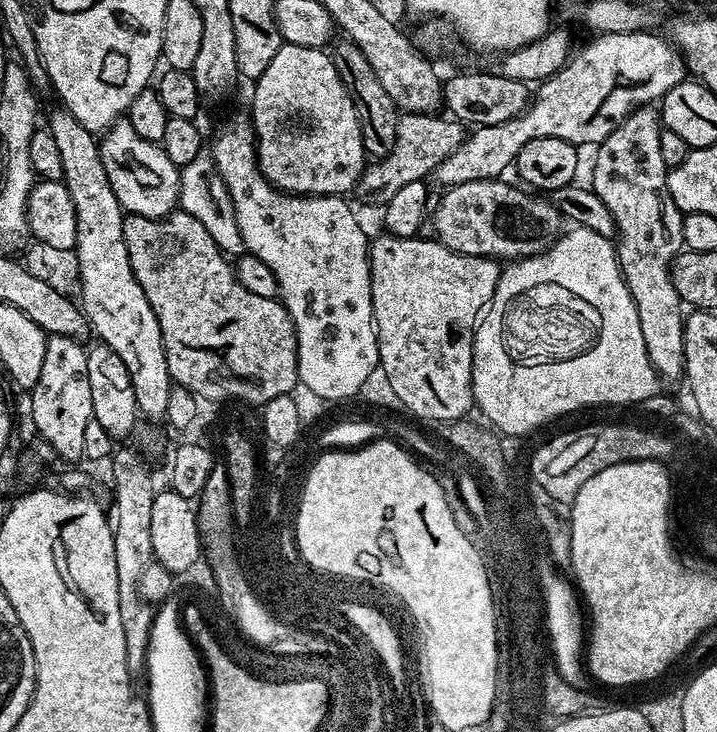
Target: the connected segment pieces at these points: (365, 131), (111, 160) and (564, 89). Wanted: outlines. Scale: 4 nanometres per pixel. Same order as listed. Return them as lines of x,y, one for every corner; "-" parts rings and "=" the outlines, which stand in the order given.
344,38
341,41
341,44
333,43
331,45
330,55
356,107
365,153
372,158
390,154
390,150
394,150
398,122
400,121
396,103
390,98
390,94
386,94
386,90
382,88
378,74
374,74
374,70
370,70
370,62
366,62
366,54
362,54
362,50
358,50
358,46
351,40
=
121,118
108,127
98,143
106,178
110,178
110,186
114,186
114,194
125,213
157,220
173,212
180,199
180,168
170,162
157,141
142,138
127,118
=
655,31
627,32
614,34
601,32
593,35
593,40
584,49
573,51
568,63
549,76
547,80
535,89
527,110
512,120
485,124
477,127
476,132
469,135
435,170
434,180
444,184
445,189
458,186
462,182
475,180
495,180
505,175
504,171
511,169
516,162
516,155
526,142
534,142
534,138
562,138
566,142
583,146
592,144
599,146
601,142
636,108
655,105
663,101
664,95
674,86
678,86
689,75
688,66
684,63
684,55
672,43
671,39
655,36

